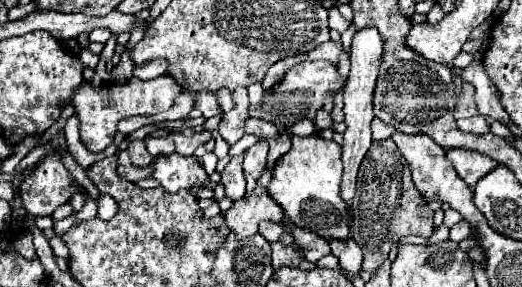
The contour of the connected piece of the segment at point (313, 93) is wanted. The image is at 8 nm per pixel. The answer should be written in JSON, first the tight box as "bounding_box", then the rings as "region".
{"bounding_box":[250,61,344,129],"region":[[[304,61],[294,65],[292,69],[286,71],[280,83],[276,83],[272,89],[264,91],[262,103],[258,107],[250,107],[250,117],[260,117],[264,121],[270,121],[272,125],[280,129],[288,129],[290,125],[298,123],[300,119],[314,119],[316,111],[322,107],[322,101],[326,93],[336,93],[344,87],[342,77],[338,75],[336,67],[330,65],[328,61]]]}

